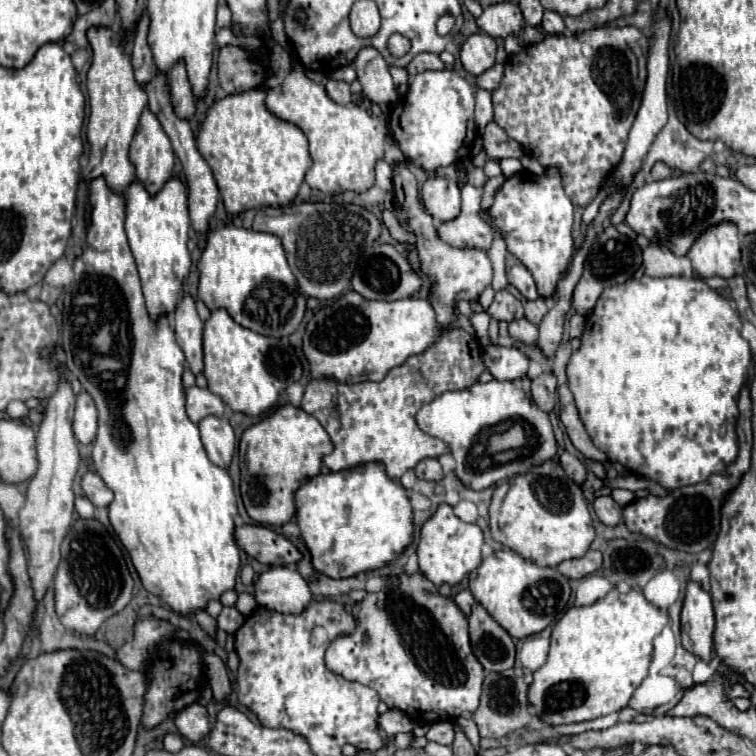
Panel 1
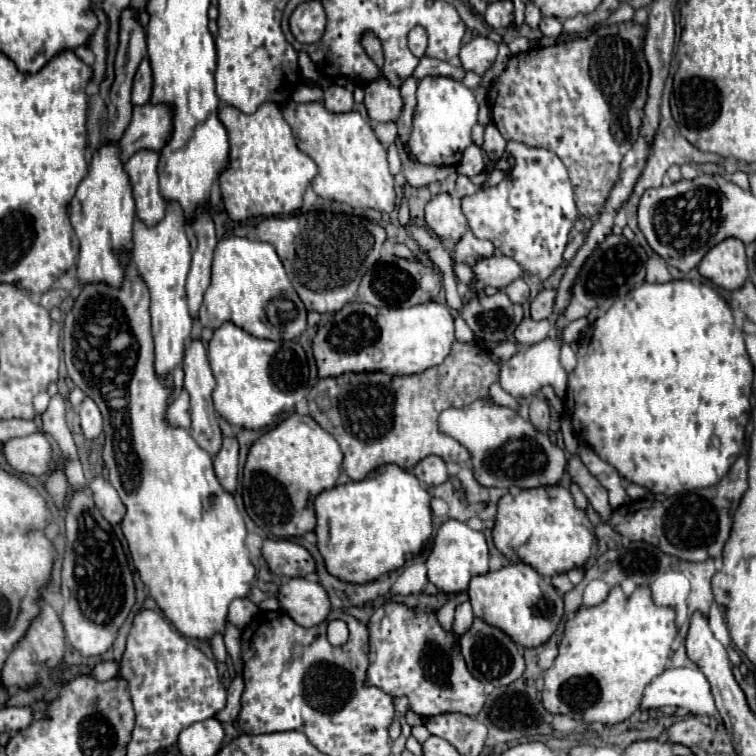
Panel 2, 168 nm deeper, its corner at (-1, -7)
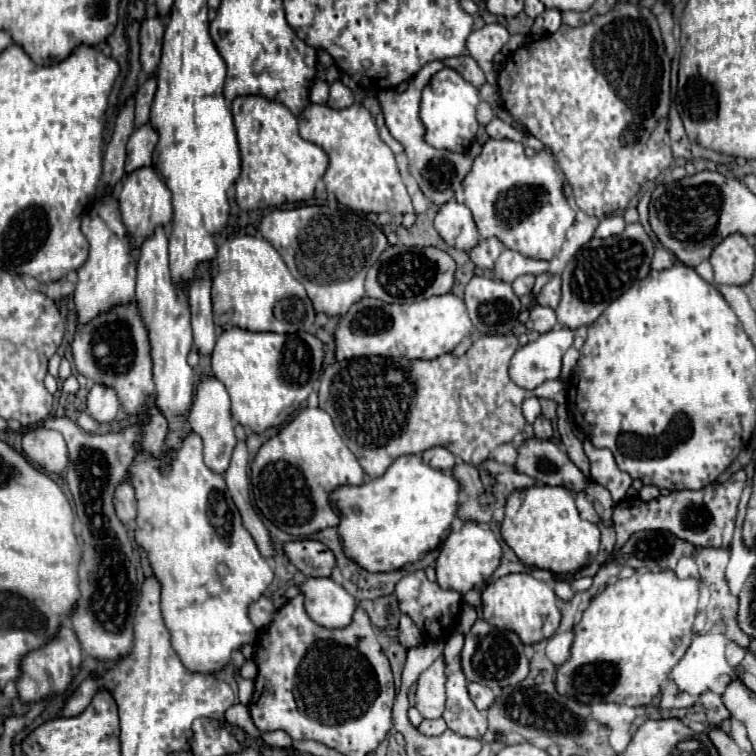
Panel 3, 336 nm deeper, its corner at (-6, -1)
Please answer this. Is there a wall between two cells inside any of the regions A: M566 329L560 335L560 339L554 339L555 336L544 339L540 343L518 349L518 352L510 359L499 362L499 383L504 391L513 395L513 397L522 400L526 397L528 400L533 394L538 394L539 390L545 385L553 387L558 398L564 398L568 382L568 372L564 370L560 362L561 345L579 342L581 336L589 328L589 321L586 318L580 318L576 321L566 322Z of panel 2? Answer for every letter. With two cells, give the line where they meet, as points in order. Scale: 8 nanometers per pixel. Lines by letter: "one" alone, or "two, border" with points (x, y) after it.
A: one

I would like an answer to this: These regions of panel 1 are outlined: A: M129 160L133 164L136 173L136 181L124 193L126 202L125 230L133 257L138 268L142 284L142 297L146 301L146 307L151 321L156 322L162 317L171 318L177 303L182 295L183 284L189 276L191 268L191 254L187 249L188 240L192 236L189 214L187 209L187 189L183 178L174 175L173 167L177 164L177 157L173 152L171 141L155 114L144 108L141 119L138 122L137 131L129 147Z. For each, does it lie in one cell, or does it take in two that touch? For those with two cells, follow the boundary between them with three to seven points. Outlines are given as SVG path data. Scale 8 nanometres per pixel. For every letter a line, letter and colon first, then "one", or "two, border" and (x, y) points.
A: two, border (173, 174), (152, 195), (136, 181)

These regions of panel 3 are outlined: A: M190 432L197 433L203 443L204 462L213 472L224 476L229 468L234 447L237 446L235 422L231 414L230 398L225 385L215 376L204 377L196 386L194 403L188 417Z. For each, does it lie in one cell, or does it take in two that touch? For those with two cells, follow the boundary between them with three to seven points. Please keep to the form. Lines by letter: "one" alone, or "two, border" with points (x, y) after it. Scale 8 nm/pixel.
A: one

